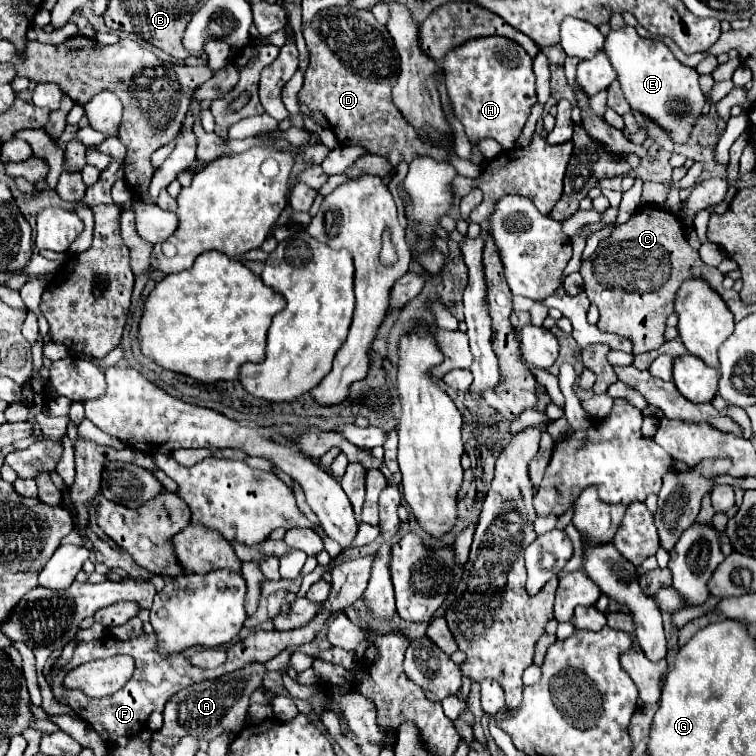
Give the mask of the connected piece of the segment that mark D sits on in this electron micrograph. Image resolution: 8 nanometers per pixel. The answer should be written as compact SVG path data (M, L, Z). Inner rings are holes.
M350 5L344 7L328 7L314 15L314 19L306 25L302 25L302 35L306 39L308 51L310 51L310 67L304 77L304 85L298 93L298 103L306 105L310 111L320 111L328 123L334 135L338 137L340 145L362 145L368 147L370 153L376 153L380 157L386 157L394 167L400 161L410 163L415 155L429 155L436 160L449 160L459 175L471 179L478 178L482 173L480 165L473 164L469 160L459 158L453 151L433 147L422 143L412 129L410 123L404 121L402 113L392 103L392 87L398 81L400 73L400 57L394 49L394 41L390 33L386 33L386 27L376 21L372 11L368 9L354 9Z

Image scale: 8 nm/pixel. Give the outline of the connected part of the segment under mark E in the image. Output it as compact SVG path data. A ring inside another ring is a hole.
M634 27L610 31L604 43L604 53L610 57L612 67L618 73L620 87L626 101L632 105L632 111L638 111L652 119L670 135L674 143L686 143L694 129L696 117L702 113L706 103L704 93L698 85L698 73L692 67L680 63L666 43L644 39L636 33ZM674 101L687 105L682 105L682 111L672 111L671 107L676 107L671 105Z

